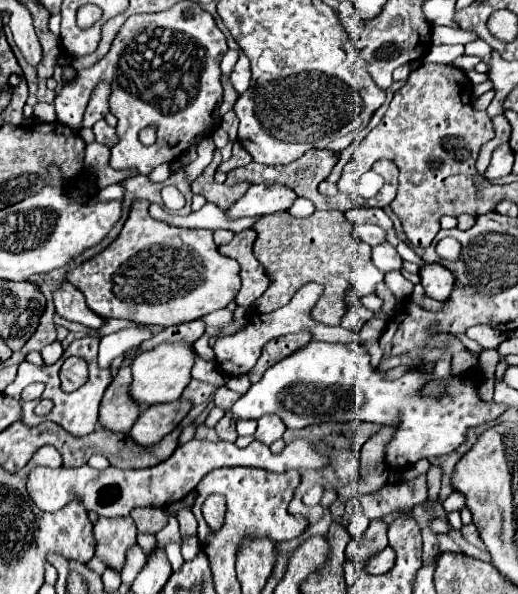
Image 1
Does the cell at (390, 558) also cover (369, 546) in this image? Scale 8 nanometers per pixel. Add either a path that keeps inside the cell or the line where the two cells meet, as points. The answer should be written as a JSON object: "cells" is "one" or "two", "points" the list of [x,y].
{"cells":"two","points":[[366,573],[369,560],[371,558],[374,558],[374,555],[377,555],[378,553],[380,553],[380,551],[383,551],[386,547],[389,546]]}

